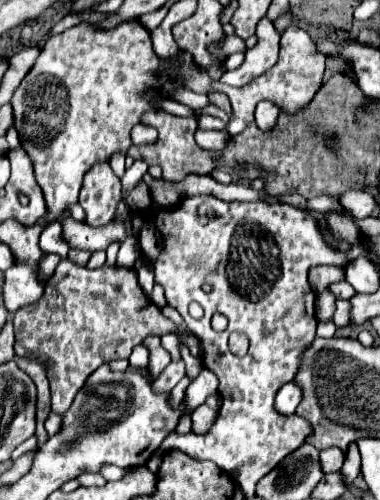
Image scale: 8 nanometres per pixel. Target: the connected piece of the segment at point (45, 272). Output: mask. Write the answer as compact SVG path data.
M45 254L45 256L41 258L41 262L39 262L39 266L37 266L37 274L39 274L39 282L41 282L41 284L45 284L45 282L53 276L59 260L61 260L61 258L59 258L57 254Z

